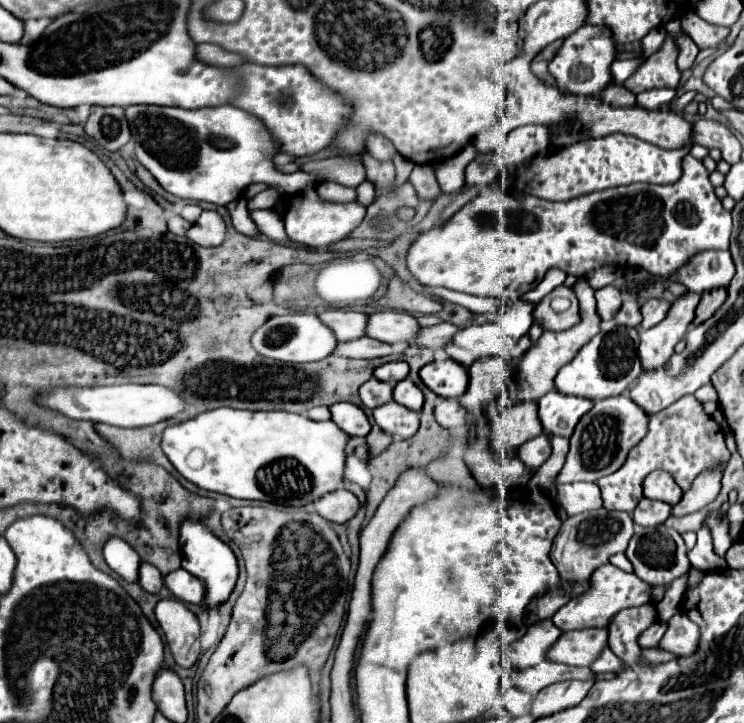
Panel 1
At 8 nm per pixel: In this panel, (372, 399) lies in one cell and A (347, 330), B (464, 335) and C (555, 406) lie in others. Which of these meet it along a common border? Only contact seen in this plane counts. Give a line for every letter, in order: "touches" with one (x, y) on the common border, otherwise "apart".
A: apart
B: apart
C: apart

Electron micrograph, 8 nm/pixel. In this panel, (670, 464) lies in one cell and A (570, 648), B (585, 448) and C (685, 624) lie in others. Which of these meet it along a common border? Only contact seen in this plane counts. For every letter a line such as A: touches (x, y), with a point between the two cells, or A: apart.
A: apart
B: touches (629, 452)
C: apart

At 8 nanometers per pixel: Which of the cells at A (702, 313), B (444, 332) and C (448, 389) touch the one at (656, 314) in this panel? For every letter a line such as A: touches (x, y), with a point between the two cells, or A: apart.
A: apart
B: apart
C: apart

